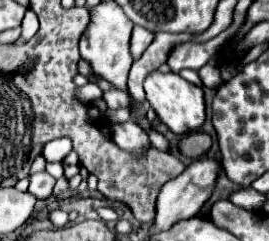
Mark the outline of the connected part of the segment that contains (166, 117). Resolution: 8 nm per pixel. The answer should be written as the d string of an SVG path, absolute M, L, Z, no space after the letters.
M159 70L151 72L145 78L145 94L147 94L147 102L151 104L151 108L157 112L157 116L161 118L161 122L173 132L173 134L185 134L185 132L193 132L197 128L201 128L201 124L205 122L205 100L203 100L203 90L187 80L183 80L179 74L163 74Z

